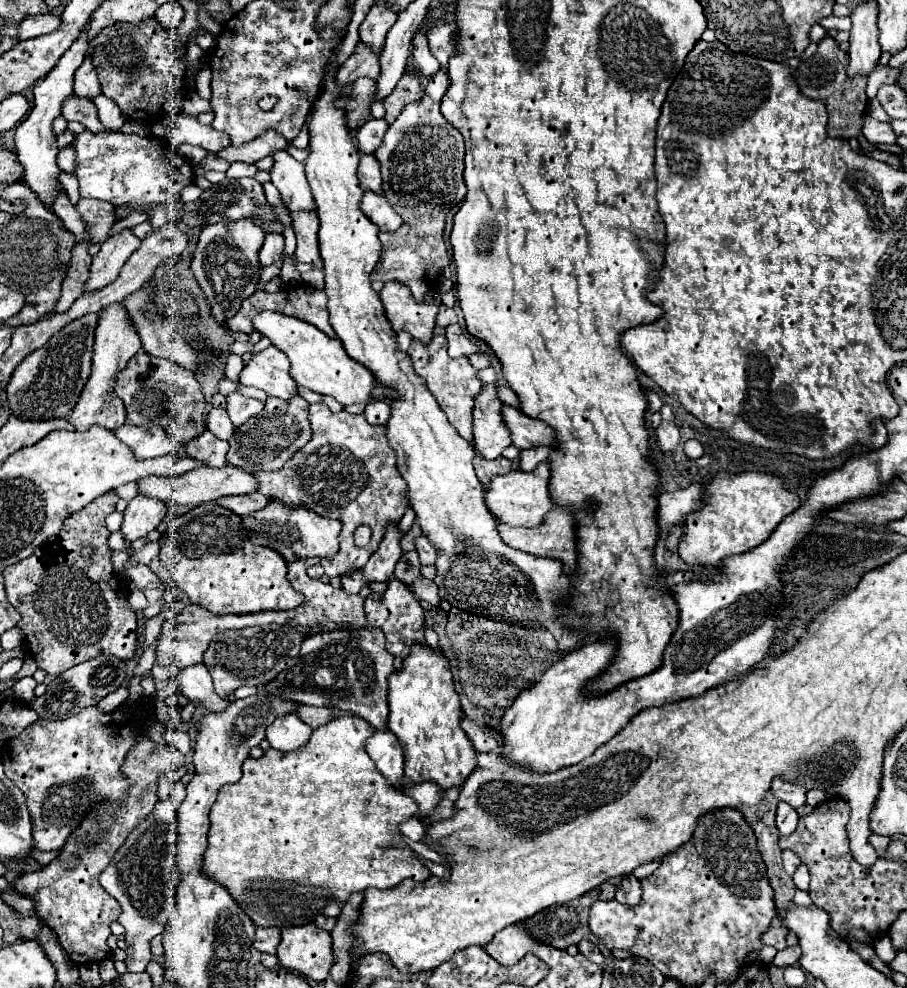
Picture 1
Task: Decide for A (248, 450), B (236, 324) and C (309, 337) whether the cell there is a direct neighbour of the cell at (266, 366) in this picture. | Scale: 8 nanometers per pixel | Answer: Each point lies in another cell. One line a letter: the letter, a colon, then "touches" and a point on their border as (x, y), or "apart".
A: touches (282, 398)
B: apart
C: touches (288, 361)

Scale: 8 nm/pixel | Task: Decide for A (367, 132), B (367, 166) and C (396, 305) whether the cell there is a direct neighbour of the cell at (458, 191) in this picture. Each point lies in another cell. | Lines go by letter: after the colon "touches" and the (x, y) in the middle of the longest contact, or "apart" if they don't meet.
A: touches (382, 140)
B: touches (380, 173)
C: touches (410, 289)

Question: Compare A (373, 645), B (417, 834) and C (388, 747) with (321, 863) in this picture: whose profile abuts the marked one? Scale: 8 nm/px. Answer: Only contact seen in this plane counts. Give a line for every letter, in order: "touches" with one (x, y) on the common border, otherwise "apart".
A: touches (360, 718)
B: touches (404, 821)
C: touches (374, 762)

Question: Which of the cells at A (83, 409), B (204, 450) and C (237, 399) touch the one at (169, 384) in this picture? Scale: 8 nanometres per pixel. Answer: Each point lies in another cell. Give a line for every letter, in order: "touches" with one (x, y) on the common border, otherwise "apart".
A: touches (115, 383)
B: touches (193, 437)
C: apart

